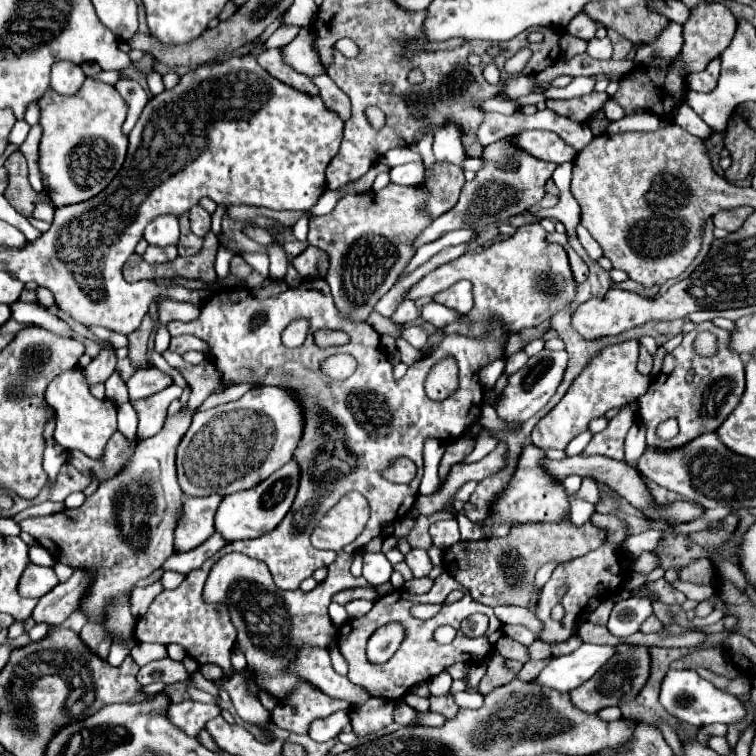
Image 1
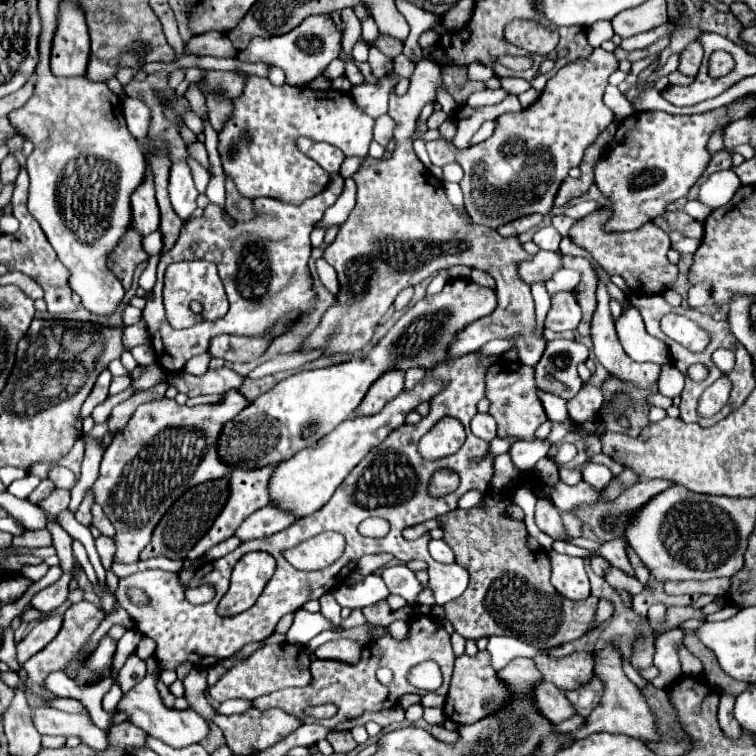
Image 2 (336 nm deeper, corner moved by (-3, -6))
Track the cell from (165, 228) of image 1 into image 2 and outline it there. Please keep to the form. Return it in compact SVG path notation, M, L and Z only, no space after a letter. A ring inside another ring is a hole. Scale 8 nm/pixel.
M182 160L182 162L176 162L170 170L170 202L172 202L172 208L174 212L182 218L182 220L188 220L194 210L196 210L196 198L198 198L198 190L192 182L192 174L190 174L190 168L188 164Z

